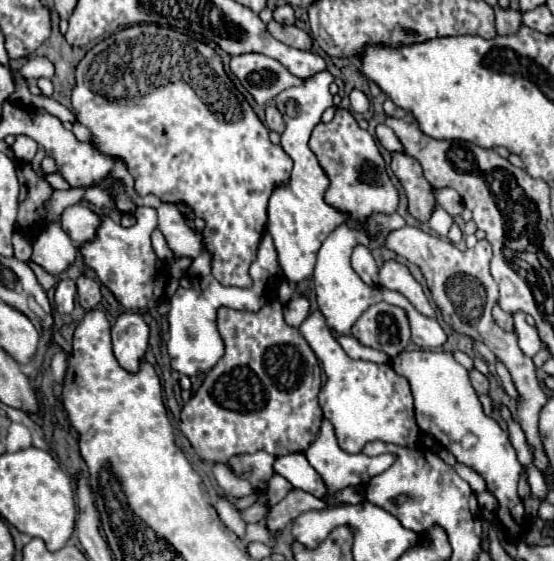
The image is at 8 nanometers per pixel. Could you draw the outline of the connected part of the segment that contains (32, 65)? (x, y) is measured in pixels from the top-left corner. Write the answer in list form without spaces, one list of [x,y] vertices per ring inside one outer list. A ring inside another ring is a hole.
[[[33,57],[33,59],[29,59],[29,61],[19,69],[19,75],[21,75],[21,79],[25,79],[25,81],[39,78],[52,79],[54,74],[54,65],[47,57]]]

